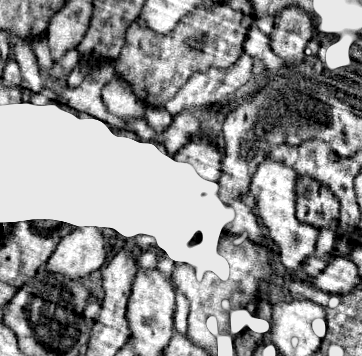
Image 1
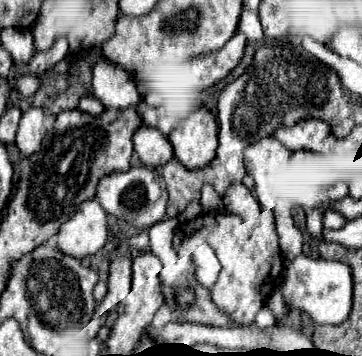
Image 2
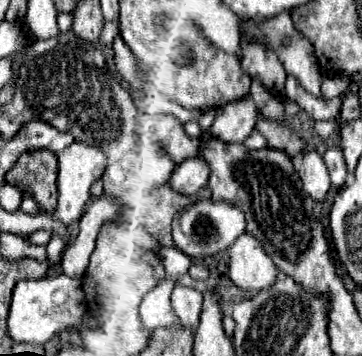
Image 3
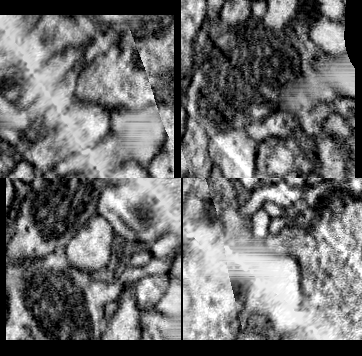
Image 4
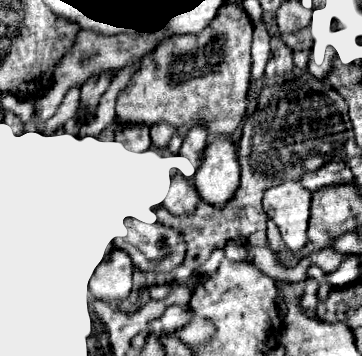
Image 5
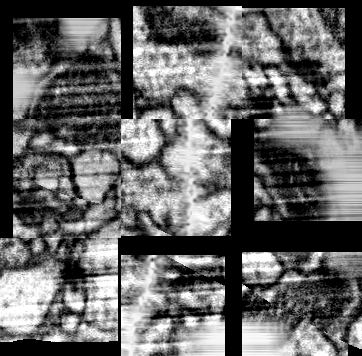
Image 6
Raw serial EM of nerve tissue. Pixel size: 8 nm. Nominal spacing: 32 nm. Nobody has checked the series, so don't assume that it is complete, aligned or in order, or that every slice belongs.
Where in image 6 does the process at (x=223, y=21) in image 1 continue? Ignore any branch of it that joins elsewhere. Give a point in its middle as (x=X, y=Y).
(x=173, y=47)

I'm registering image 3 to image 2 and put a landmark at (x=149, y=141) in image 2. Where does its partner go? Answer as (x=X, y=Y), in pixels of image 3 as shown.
(x=194, y=171)

